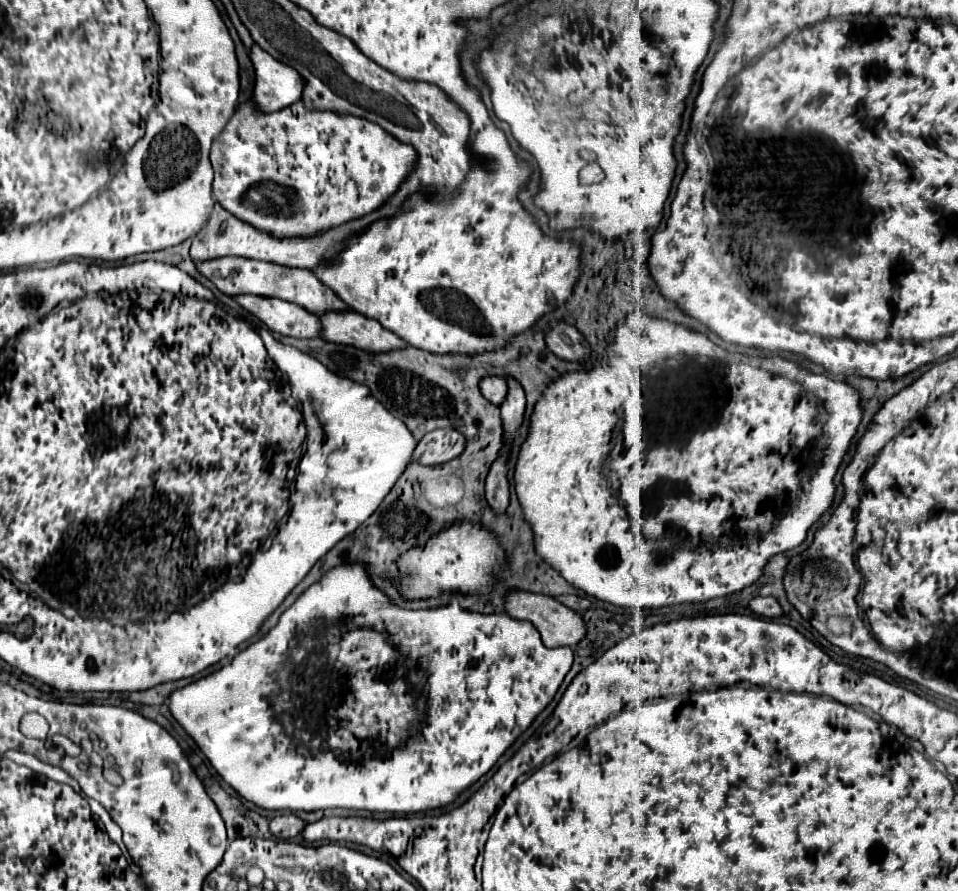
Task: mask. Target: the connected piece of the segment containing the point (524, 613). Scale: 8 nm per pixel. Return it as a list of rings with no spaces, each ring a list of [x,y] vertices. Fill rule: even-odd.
[[[511,593],[505,599],[505,611],[509,617],[515,617],[519,621],[529,621],[535,625],[535,629],[541,633],[541,639],[545,647],[575,647],[581,639],[587,635],[587,625],[583,617],[565,607],[563,603],[555,601],[547,595],[533,595],[533,593]]]

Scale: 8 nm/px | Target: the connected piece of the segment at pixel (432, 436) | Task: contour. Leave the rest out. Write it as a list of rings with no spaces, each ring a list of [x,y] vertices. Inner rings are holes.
[[[437,429],[427,433],[419,441],[413,459],[421,465],[441,465],[459,457],[463,447],[465,447],[465,437],[459,431]]]

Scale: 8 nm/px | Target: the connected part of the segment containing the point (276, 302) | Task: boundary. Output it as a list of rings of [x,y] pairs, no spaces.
[[[239,295],[235,301],[259,317],[271,331],[277,331],[285,337],[321,337],[321,321],[309,311],[303,311],[303,307],[295,307],[295,303],[283,303],[281,299],[263,299],[255,295]]]

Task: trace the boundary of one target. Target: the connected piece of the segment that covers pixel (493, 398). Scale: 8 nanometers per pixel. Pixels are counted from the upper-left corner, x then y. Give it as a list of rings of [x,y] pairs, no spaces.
[[[487,377],[481,381],[481,393],[487,397],[487,401],[499,407],[507,397],[507,381],[501,377]]]

